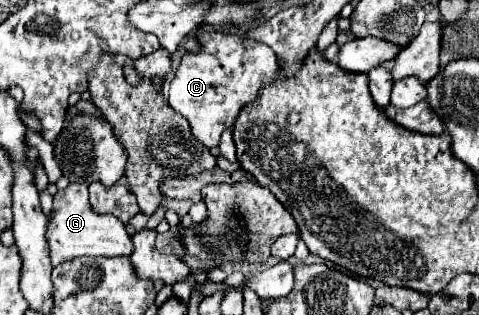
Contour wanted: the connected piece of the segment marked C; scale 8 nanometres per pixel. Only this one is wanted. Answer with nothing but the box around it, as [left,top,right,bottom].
[170,30,280,148]

